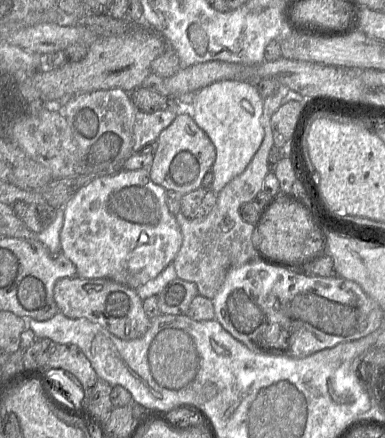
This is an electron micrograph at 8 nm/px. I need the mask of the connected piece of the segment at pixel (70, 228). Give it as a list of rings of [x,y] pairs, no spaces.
[[[148,169],[120,170],[119,172],[97,178],[89,184],[80,188],[76,194],[67,201],[64,206],[64,223],[60,232],[61,252],[76,266],[77,277],[110,279],[123,285],[137,288],[151,279],[171,264],[182,245],[182,233],[175,216],[169,211],[166,202],[166,190],[153,183],[150,179]]]

